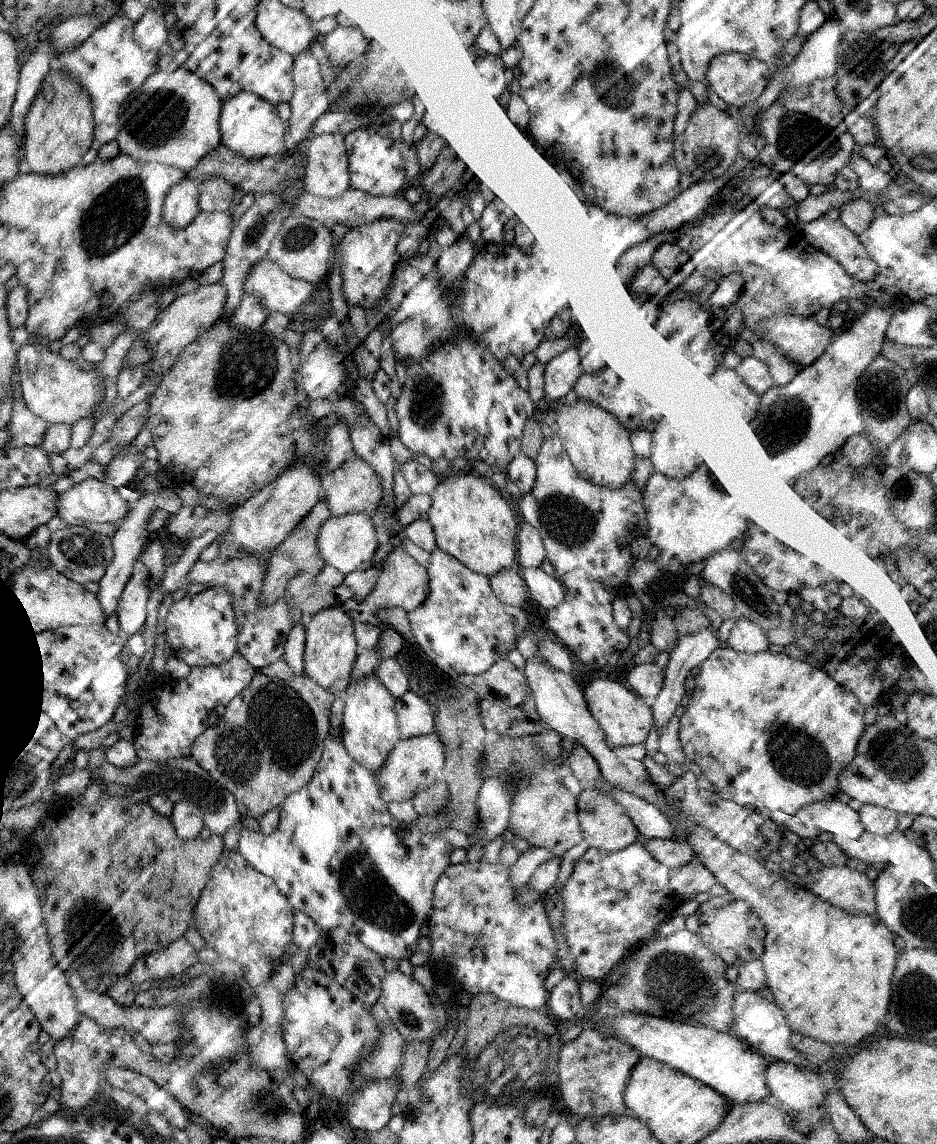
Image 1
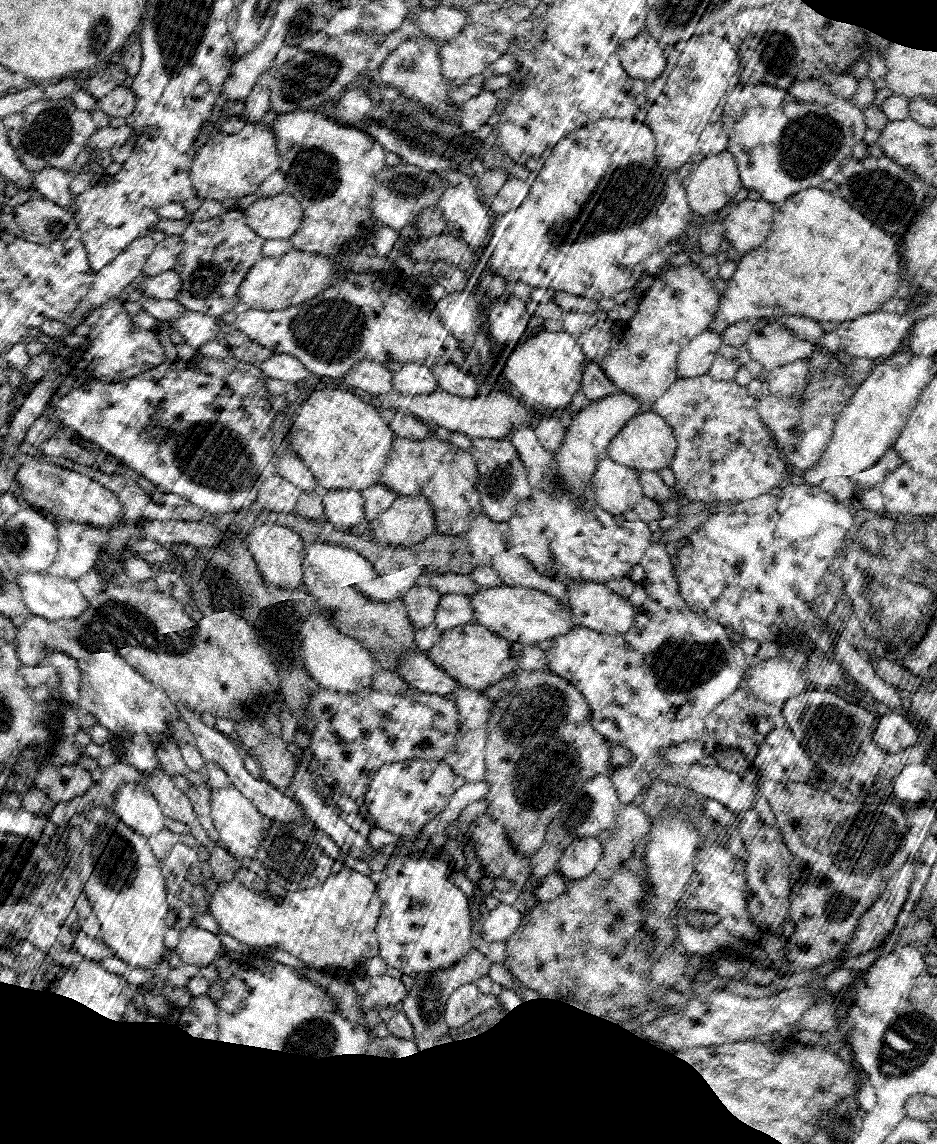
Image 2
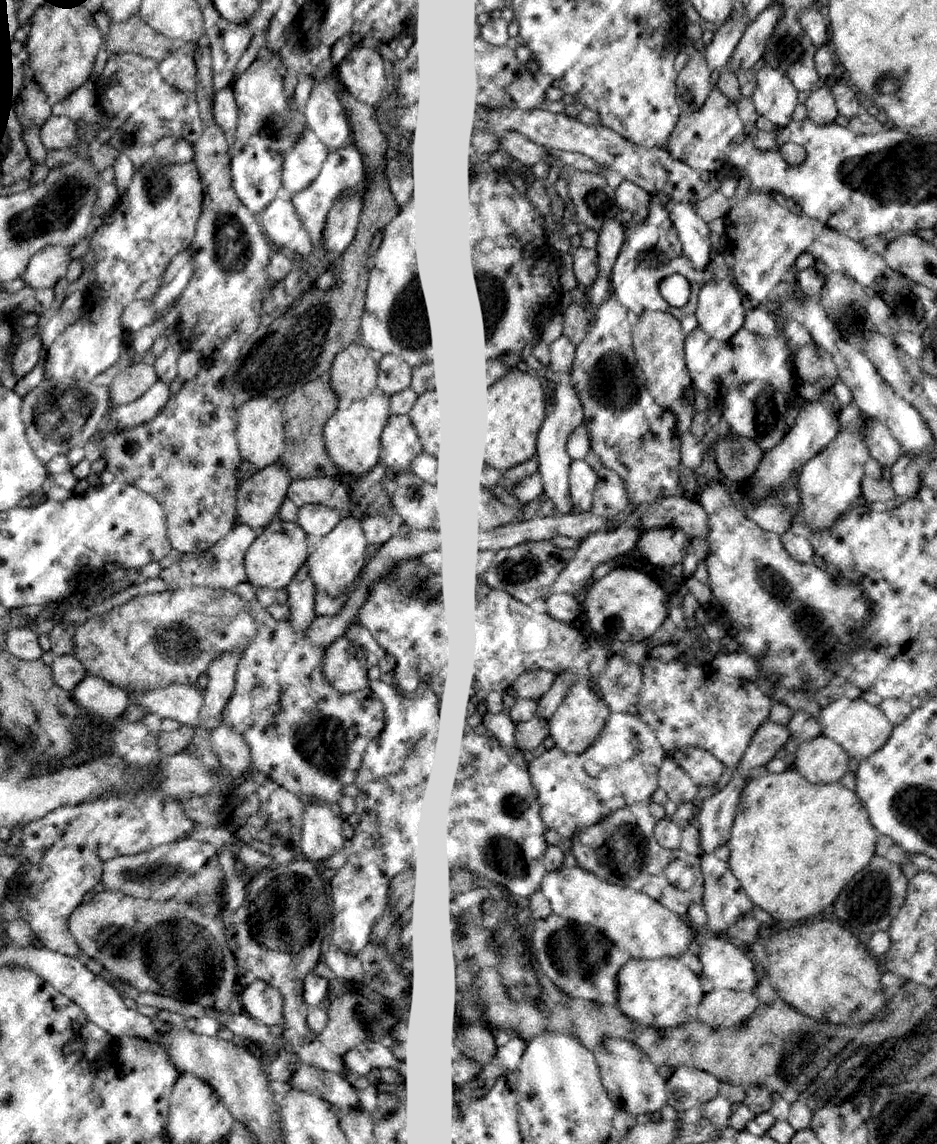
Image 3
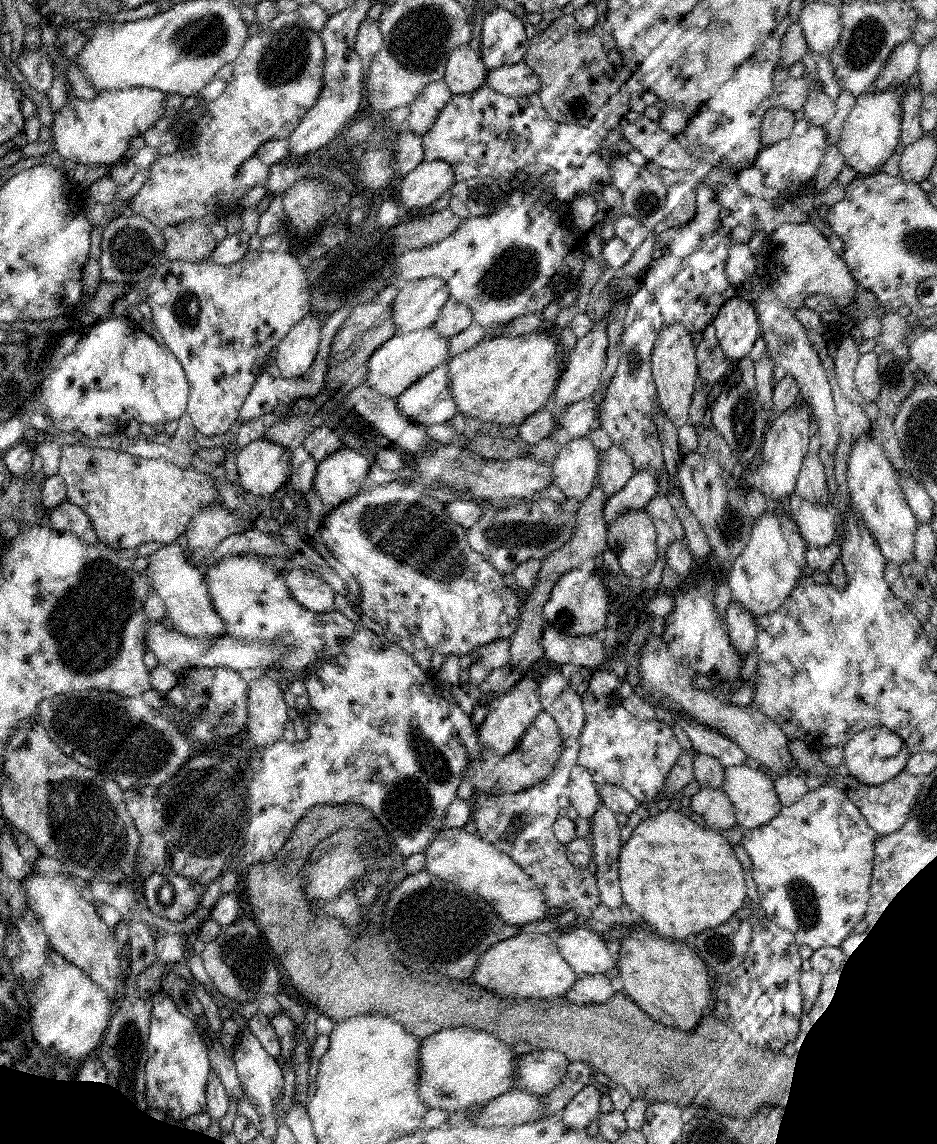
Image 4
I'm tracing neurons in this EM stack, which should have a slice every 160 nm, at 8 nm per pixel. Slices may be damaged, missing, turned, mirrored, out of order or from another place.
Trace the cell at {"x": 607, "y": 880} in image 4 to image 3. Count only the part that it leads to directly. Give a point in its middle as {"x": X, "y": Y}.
{"x": 726, "y": 902}

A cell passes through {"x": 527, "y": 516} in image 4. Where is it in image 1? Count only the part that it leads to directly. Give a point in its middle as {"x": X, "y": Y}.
{"x": 506, "y": 687}

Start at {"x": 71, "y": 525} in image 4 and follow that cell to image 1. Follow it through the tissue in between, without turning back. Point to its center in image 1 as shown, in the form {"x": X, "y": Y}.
{"x": 188, "y": 820}

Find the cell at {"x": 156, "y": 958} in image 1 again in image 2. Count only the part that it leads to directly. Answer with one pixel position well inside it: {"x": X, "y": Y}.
{"x": 717, "y": 887}

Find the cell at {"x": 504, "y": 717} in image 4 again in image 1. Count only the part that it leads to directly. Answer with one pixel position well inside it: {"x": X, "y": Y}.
{"x": 608, "y": 829}

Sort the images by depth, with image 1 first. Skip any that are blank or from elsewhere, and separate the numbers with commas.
1, 2, 3, 4

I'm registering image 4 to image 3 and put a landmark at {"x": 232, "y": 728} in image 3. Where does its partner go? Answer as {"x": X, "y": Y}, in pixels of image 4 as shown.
{"x": 194, "y": 599}

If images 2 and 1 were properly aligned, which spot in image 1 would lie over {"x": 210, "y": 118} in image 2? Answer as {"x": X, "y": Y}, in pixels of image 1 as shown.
{"x": 839, "y": 301}

